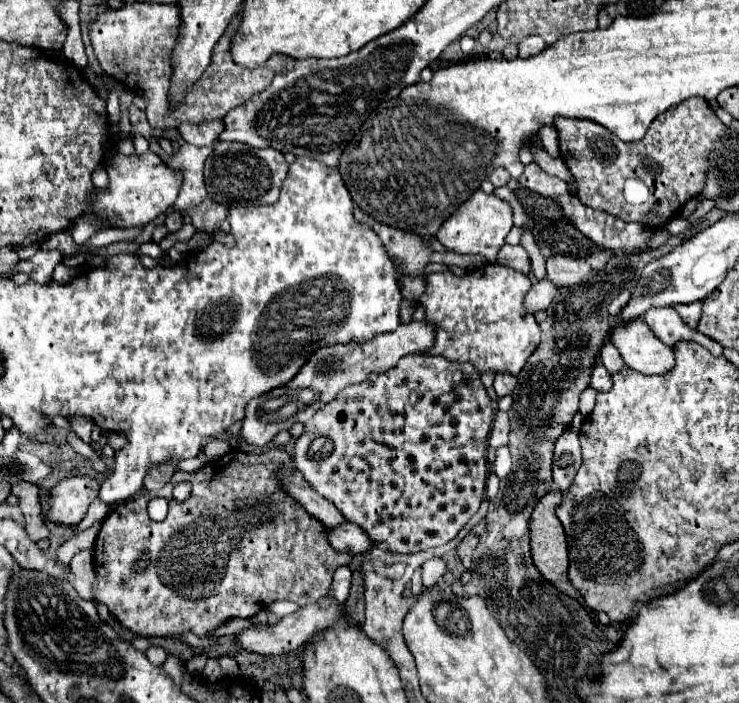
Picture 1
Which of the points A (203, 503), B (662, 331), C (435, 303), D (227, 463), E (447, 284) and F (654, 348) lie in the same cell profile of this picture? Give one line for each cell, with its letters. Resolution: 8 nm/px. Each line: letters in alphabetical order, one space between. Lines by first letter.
A D
B
C E
F

